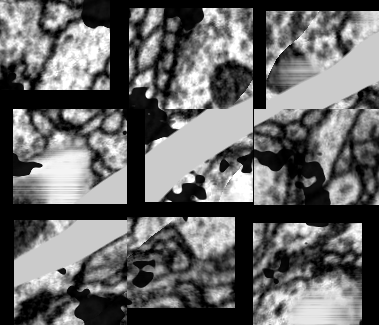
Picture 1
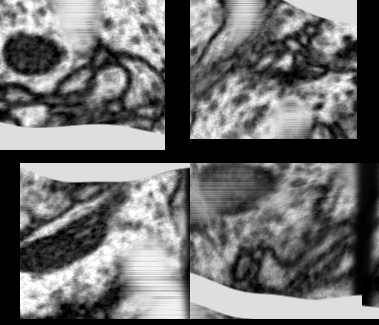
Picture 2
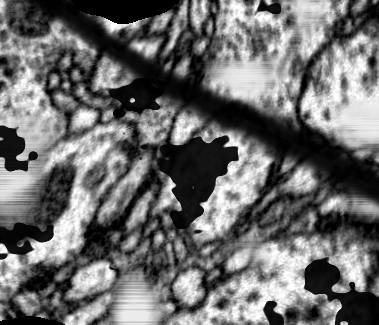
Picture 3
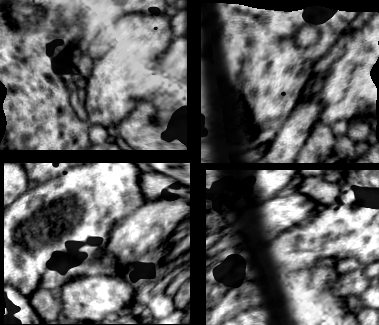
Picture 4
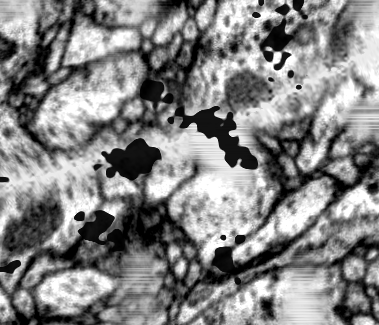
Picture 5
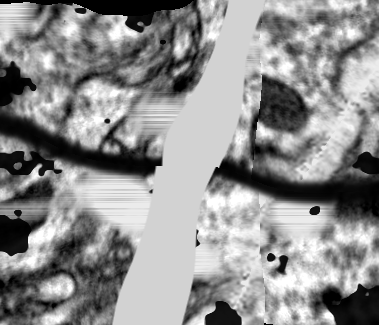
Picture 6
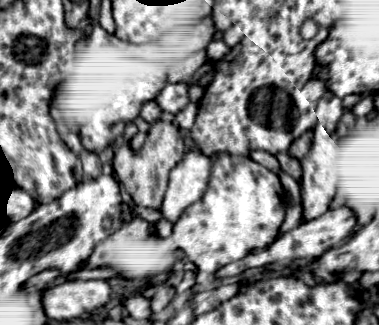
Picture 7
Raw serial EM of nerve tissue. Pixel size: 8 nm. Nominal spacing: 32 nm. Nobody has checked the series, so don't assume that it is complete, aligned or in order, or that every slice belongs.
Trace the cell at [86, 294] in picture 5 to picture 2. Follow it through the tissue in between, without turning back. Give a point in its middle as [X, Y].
[133, 304]

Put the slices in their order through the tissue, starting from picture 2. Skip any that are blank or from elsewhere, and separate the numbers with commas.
2, 6, 3, 1, 7, 4, 5

